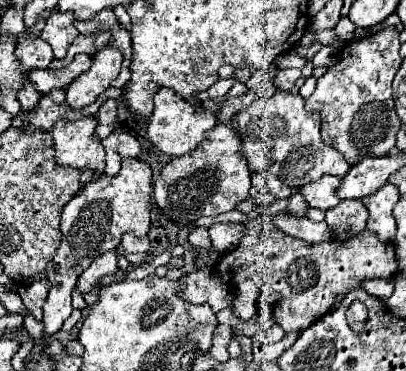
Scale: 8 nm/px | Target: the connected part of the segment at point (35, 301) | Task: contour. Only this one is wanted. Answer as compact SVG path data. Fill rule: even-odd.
M43 279L43 281L33 281L31 285L23 285L23 287L19 289L19 295L21 295L25 307L27 307L27 309L31 311L31 315L33 315L35 319L39 319L39 321L41 321L41 317L43 317L43 303L45 303L45 299L47 299L49 287L51 287L49 281Z

